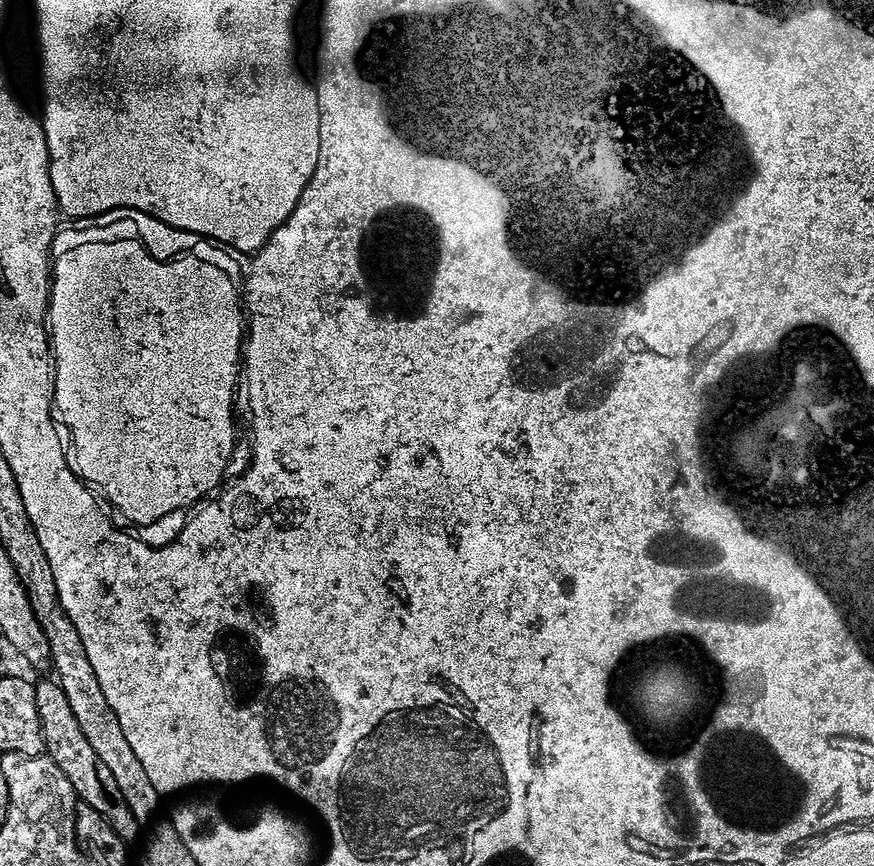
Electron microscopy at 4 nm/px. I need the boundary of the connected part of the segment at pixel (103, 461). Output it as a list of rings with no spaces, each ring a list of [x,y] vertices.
[[[120,210],[124,216],[130,220],[130,242],[120,242],[120,244],[98,244],[98,246],[82,246],[76,248],[74,252],[65,258],[66,271],[56,270],[50,276],[50,303],[48,306],[48,315],[46,317],[46,331],[50,337],[50,347],[52,349],[52,359],[56,366],[57,377],[64,378],[68,376],[68,388],[58,386],[52,391],[54,401],[54,412],[58,417],[59,423],[68,427],[67,439],[70,441],[70,448],[76,451],[76,460],[74,456],[74,471],[85,484],[94,486],[97,493],[105,492],[108,500],[129,520],[132,524],[156,524],[163,516],[168,516],[171,512],[176,512],[179,508],[184,508],[187,504],[195,505],[203,501],[209,494],[215,493],[217,489],[225,483],[224,464],[232,460],[232,451],[236,448],[236,412],[244,418],[250,418],[254,412],[252,408],[252,384],[248,384],[248,344],[252,344],[252,316],[250,310],[242,308],[240,304],[240,276],[244,274],[244,256],[240,248],[228,244],[228,242],[214,242],[214,238],[204,238],[204,234],[192,234],[192,228],[184,228],[184,225],[172,224],[168,220],[156,222],[144,214],[134,214],[132,210]]]

